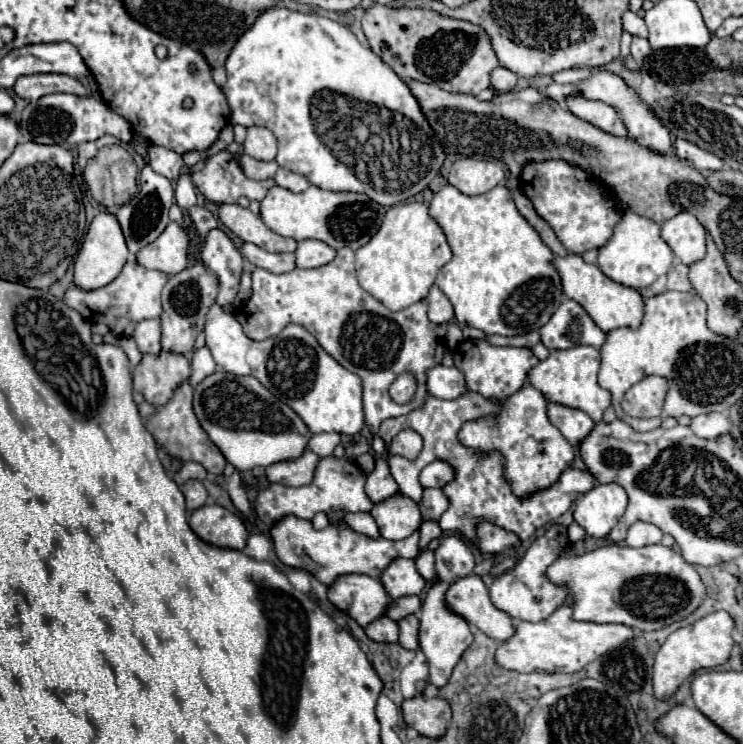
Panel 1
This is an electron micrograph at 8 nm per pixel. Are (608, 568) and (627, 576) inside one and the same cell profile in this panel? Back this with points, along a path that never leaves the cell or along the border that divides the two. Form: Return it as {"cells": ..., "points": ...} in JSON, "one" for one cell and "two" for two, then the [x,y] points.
{"cells":"one","points":[[619,574]]}

